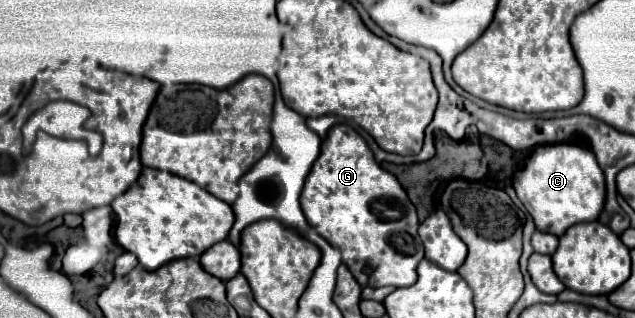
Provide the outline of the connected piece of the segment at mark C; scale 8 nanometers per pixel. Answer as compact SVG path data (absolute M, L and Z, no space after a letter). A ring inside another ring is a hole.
M552 143L536 147L512 181L518 199L532 215L536 229L562 235L570 225L598 219L604 205L604 173L590 149L572 143Z

